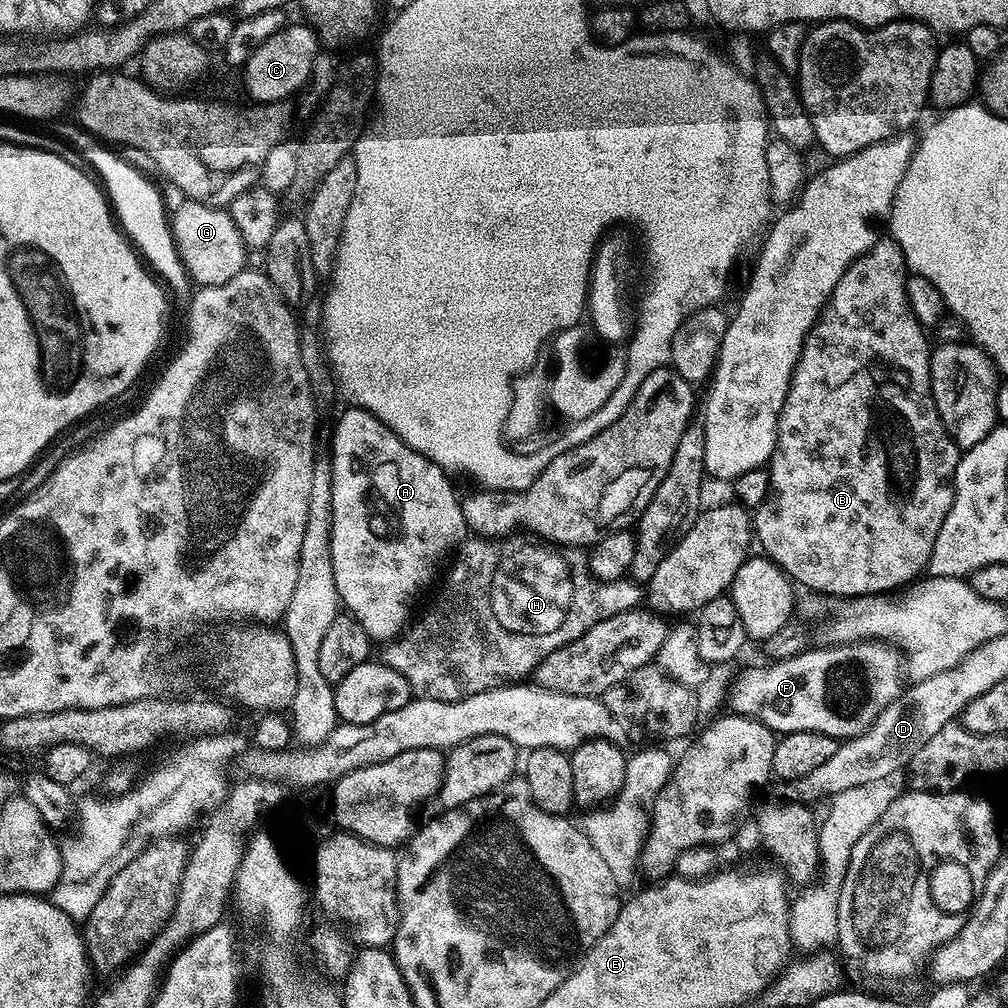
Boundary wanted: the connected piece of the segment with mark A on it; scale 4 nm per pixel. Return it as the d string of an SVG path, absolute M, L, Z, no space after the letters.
M351 406L345 409L336 420L330 453L334 582L341 605L366 630L369 641L392 642L413 619L412 607L439 574L440 563L464 543L469 526L464 521L461 497L456 497L448 481L449 473L418 454L411 443L387 428L374 414Z

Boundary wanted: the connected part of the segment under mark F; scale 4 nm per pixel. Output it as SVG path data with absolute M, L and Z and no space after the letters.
M873 640L819 647L801 650L796 656L773 659L768 662L772 664L764 664L761 668L746 669L732 684L732 693L728 696L732 708L729 709L738 716L756 717L777 734L814 730L843 742L865 732L902 691L901 657L894 648Z

